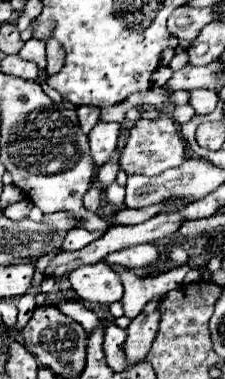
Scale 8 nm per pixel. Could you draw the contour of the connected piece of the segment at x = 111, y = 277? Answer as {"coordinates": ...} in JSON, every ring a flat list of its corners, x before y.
{"coordinates":[[104,262,76,268,68,278,76,294,88,302,110,304,120,300,124,294,118,274]]}

